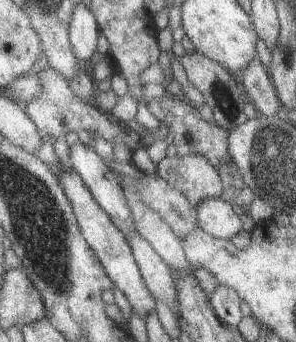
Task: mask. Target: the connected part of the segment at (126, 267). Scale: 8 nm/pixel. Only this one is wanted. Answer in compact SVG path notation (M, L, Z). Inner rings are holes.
M58 164L58 180L60 180L60 188L64 190L64 194L68 198L72 212L76 214L76 224L78 224L78 230L80 230L86 246L90 246L92 254L100 262L100 266L102 266L106 278L112 282L114 290L118 290L126 298L128 306L132 308L132 314L138 316L140 320L144 320L148 314L154 314L156 302L152 300L150 292L146 290L146 284L140 278L140 272L138 272L132 252L128 248L128 240L112 226L112 222L106 218L106 214L102 214L102 210L96 206L96 202L92 200L92 196L88 194L88 190L84 188L84 184L80 182L80 178L74 172L62 172L62 168Z

